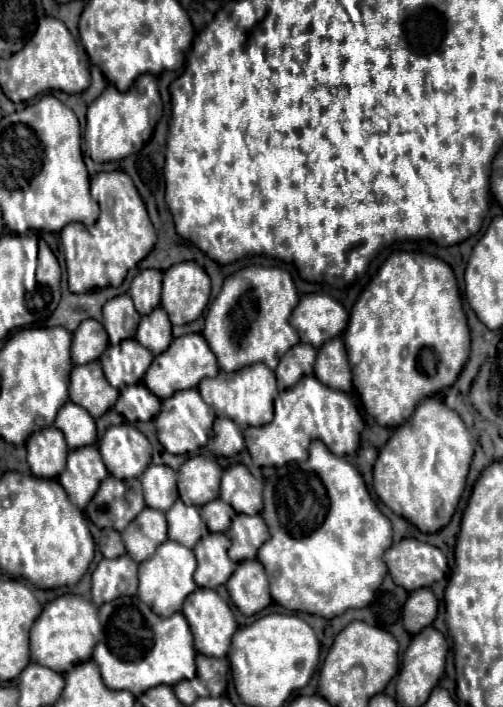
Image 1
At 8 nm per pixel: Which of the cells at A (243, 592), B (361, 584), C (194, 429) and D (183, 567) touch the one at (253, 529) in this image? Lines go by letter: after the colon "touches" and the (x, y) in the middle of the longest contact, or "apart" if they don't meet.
A: touches (246, 559)
B: touches (268, 531)
C: apart
D: apart

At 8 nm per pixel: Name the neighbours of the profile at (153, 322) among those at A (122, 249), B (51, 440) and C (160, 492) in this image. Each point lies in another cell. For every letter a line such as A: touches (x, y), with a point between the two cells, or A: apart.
A: apart
B: apart
C: apart

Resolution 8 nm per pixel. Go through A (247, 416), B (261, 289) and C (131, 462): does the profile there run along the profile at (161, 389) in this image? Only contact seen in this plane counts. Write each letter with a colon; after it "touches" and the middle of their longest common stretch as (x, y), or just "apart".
A: touches (207, 377)
B: touches (212, 350)
C: apart

